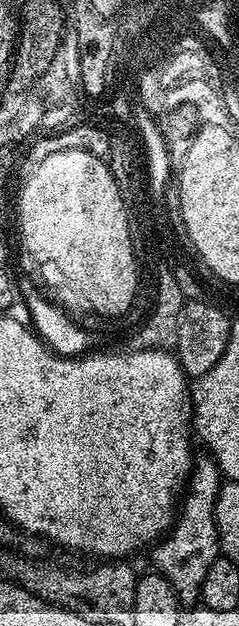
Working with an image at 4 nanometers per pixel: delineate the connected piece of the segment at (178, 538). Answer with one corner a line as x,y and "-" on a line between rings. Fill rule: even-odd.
211,458
197,459
193,463
186,491
182,496
184,513
175,517
172,527
154,548
155,571
161,572
168,579
181,605
184,606
195,605
201,599
200,588
206,582
206,574
222,552
220,532
216,528
216,503
221,487
222,473
216,461

